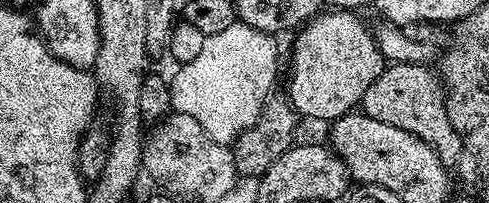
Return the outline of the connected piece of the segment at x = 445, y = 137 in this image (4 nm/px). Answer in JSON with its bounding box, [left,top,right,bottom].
[362,62,462,168]

